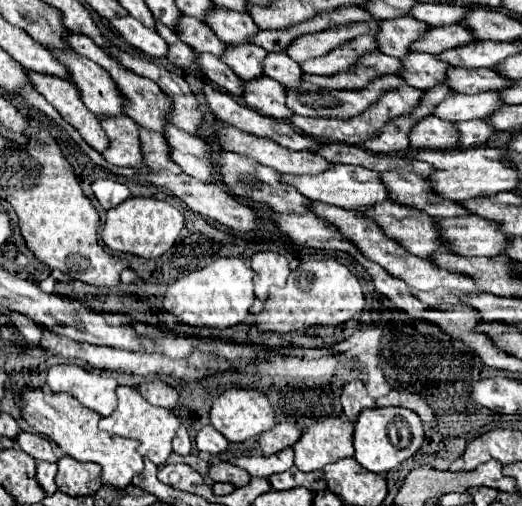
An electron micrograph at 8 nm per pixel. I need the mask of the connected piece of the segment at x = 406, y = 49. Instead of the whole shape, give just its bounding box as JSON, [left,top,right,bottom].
[376,16,430,60]

